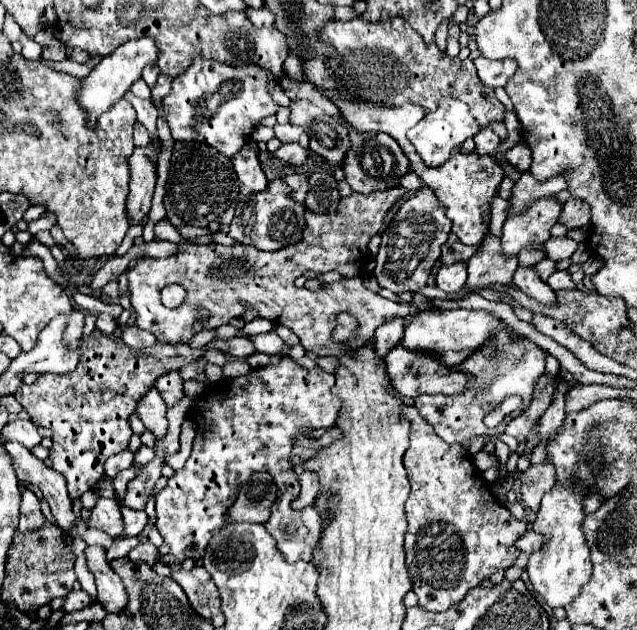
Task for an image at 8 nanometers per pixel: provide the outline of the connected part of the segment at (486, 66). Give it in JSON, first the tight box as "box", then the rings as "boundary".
{"box":[473,56,517,88],"boundary":[[[479,56],[473,60],[477,74],[481,78],[481,82],[489,88],[497,88],[497,86],[505,86],[507,80],[517,72],[517,62],[511,58],[505,60],[489,60],[485,56]]]}

